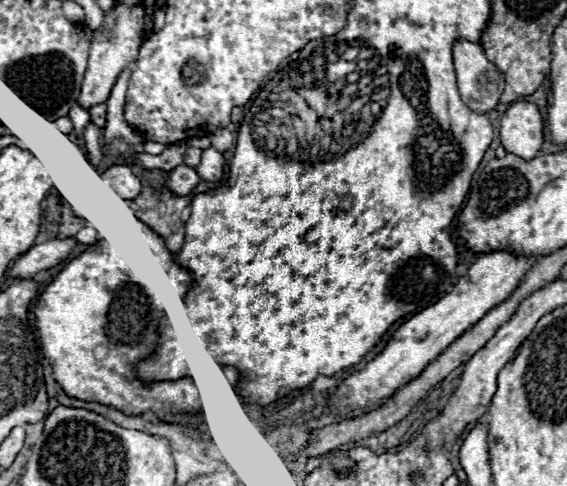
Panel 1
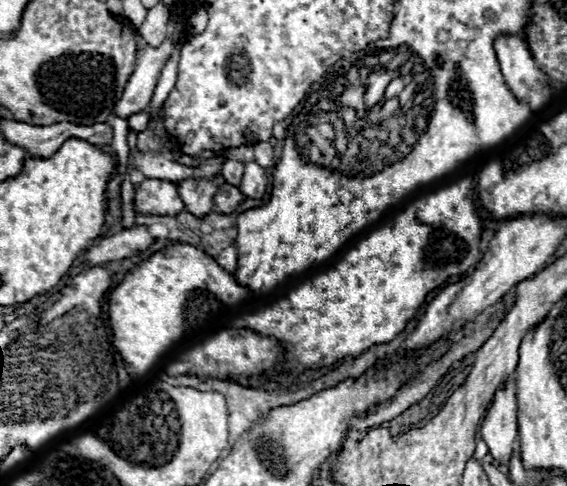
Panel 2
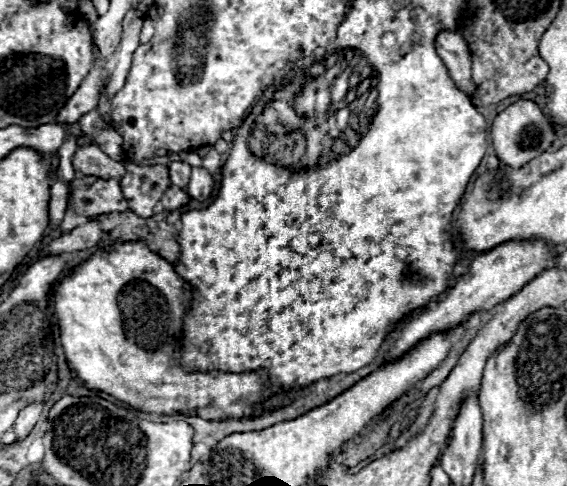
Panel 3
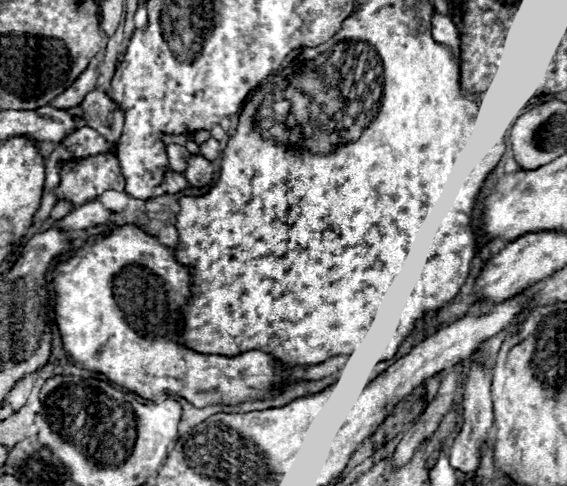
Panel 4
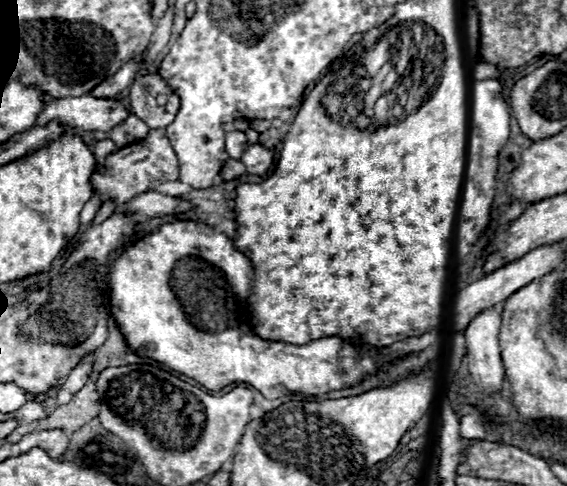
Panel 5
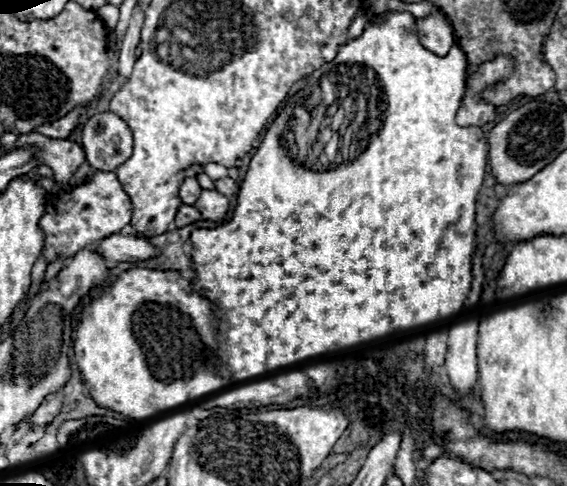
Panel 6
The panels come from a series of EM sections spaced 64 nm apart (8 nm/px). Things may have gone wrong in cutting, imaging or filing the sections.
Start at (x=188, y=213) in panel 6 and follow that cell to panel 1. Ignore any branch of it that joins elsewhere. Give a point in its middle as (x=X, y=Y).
(x=182, y=180)

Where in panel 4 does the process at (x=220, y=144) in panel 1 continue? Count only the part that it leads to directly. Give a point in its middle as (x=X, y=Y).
(x=210, y=150)

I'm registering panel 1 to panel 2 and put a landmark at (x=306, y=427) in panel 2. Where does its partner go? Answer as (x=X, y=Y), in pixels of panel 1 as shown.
(x=283, y=441)

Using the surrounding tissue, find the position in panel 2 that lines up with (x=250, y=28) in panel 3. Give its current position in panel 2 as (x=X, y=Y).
(x=301, y=25)

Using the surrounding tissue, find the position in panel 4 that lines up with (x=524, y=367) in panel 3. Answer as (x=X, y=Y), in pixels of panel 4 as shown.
(x=536, y=364)

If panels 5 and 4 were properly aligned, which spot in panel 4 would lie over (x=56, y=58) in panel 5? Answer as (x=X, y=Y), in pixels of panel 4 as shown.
(x=14, y=69)

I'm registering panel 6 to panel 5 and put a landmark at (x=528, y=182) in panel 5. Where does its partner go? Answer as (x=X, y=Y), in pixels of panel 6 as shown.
(x=503, y=227)

